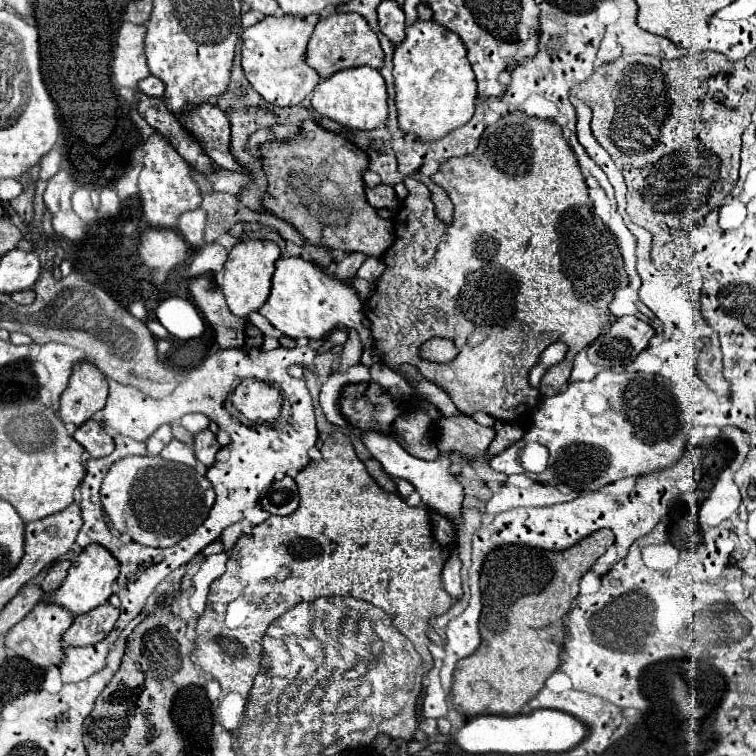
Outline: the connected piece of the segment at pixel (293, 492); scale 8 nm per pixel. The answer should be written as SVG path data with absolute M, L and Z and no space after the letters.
M283 477L271 485L261 505L271 515L291 515L299 507L297 483L293 477Z

